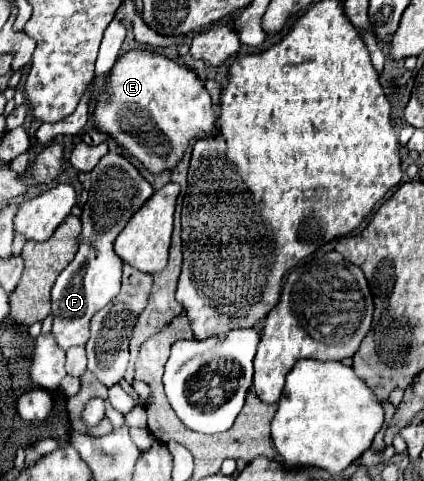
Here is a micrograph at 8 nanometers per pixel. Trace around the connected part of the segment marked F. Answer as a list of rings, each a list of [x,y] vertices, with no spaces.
[[[106,154],[92,170],[92,188],[80,216],[82,232],[78,236],[78,252],[74,260],[58,274],[52,286],[52,336],[62,350],[70,346],[84,346],[90,336],[92,316],[120,292],[122,260],[112,250],[112,244],[134,212],[150,196],[152,186],[140,176],[132,162],[120,154]]]

